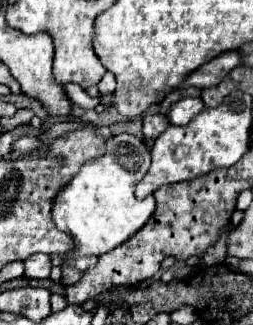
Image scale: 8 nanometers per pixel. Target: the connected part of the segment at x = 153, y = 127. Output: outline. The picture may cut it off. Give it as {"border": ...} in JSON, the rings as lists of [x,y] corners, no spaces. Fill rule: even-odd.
{"border":[[[149,114],[143,118],[143,136],[147,140],[155,140],[157,136],[161,136],[161,132],[165,132],[167,126],[169,126],[169,122],[163,116]]]}

